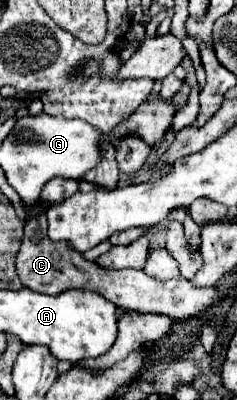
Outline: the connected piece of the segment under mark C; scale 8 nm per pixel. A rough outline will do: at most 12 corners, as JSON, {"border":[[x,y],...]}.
{"border":[[46,222],[24,226],[16,270],[26,288],[92,290],[124,310],[176,322],[220,304],[216,288],[108,270]]}

